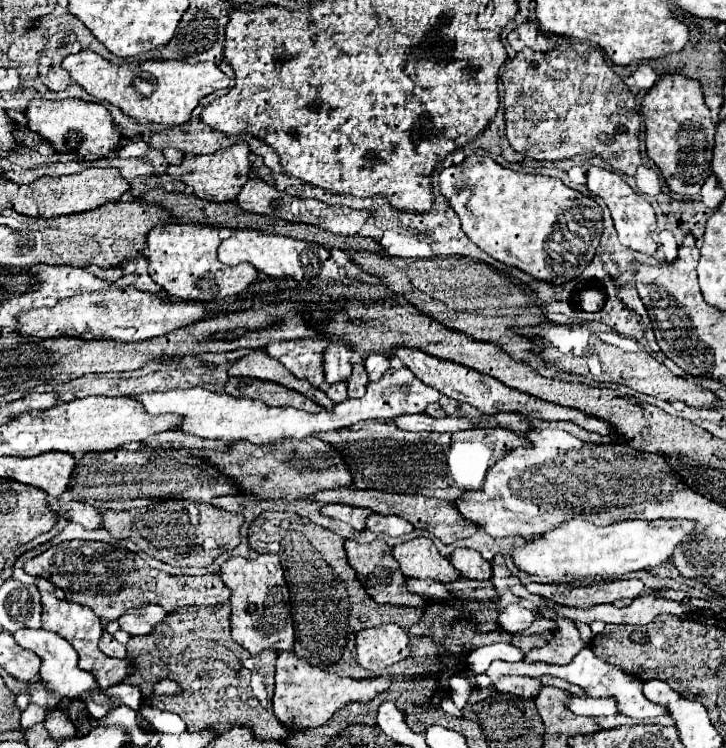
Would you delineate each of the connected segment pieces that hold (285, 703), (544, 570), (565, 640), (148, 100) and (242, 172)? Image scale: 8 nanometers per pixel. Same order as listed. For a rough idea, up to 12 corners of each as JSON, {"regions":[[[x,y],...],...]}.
{"regions":[[[279,653],[273,709],[291,731],[369,703],[391,675],[349,679]],[[573,519],[515,549],[549,581],[589,581],[671,561],[695,521]],[[541,615],[555,619],[559,629],[553,643],[531,649],[525,661],[565,665],[589,643],[581,641],[573,621]],[[63,59],[89,95],[129,117],[181,125],[231,85],[211,61]],[[249,145],[185,155],[167,175],[199,199],[233,201],[249,179]]]}

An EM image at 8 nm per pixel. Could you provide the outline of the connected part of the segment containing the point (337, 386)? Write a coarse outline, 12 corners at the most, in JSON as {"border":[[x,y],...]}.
{"border":[[333,383],[327,391],[327,397],[333,403],[347,399],[347,383]]}

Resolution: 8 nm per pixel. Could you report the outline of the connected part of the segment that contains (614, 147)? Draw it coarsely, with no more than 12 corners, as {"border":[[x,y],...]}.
{"border":[[599,49],[505,63],[515,151],[635,175],[641,113]]}

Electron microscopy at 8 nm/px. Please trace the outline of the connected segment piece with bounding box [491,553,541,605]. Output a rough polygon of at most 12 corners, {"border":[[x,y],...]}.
{"border":[[501,553],[491,561],[491,583],[497,593],[505,589],[533,603],[541,603],[525,585],[507,569]]}

